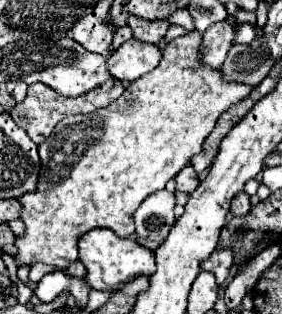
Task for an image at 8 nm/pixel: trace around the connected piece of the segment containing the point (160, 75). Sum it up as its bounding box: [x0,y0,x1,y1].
[16,32,252,270]

